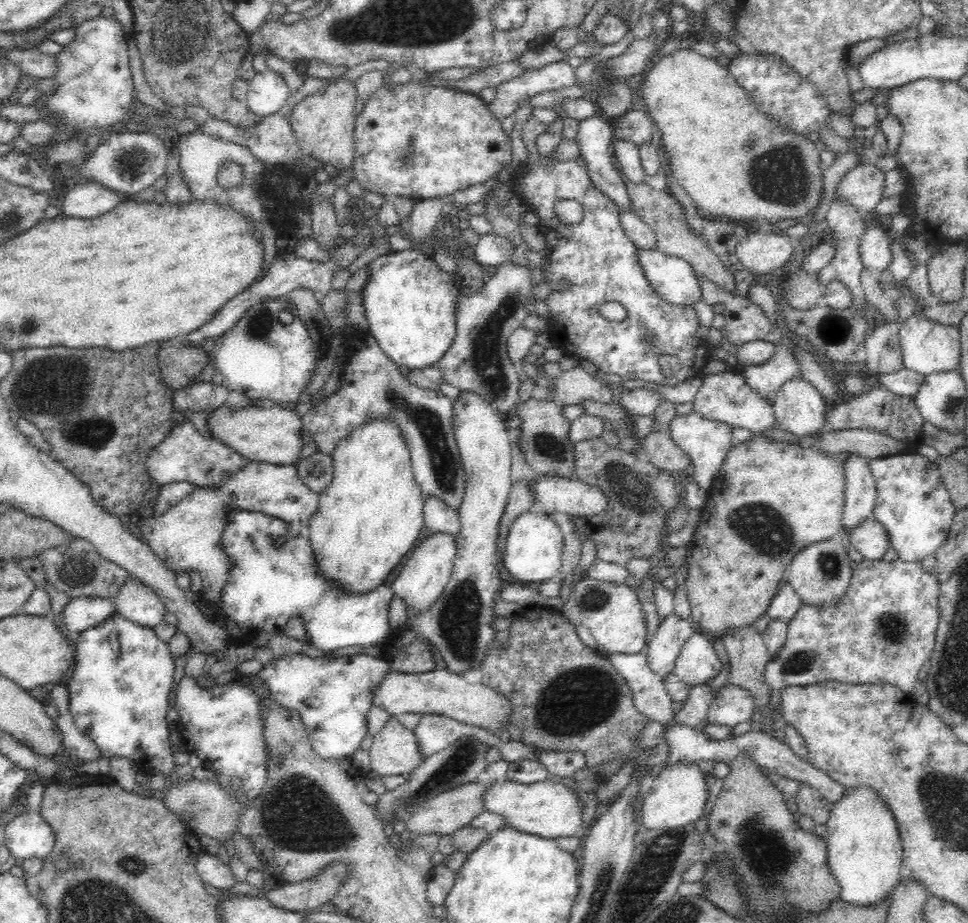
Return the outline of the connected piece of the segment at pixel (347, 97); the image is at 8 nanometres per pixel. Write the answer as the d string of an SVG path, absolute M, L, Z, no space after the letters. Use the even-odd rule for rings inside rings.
M350 82L331 84L295 104L289 121L299 142L298 152L301 155L314 156L322 163L329 162L337 169L351 166L355 157L354 108L356 108L356 87Z

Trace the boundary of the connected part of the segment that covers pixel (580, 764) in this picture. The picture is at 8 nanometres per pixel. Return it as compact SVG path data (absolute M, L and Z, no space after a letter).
M543 751L539 753L538 757L537 761L550 775L563 779L575 780L576 772L586 766L586 757L579 751Z

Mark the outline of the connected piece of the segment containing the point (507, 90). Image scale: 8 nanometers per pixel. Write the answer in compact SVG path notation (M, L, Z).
M566 60L521 73L494 88L495 97L488 106L490 112L500 121L506 116L513 116L520 102L534 94L570 88L577 82L575 73L576 68Z

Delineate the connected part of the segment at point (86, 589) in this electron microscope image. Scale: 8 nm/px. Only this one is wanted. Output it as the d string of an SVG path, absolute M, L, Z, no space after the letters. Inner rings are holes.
M70 538L62 546L46 550L37 558L42 561L47 582L60 592L65 592L71 599L78 597L114 599L120 587L132 579L126 569L102 558L93 544L80 538Z

